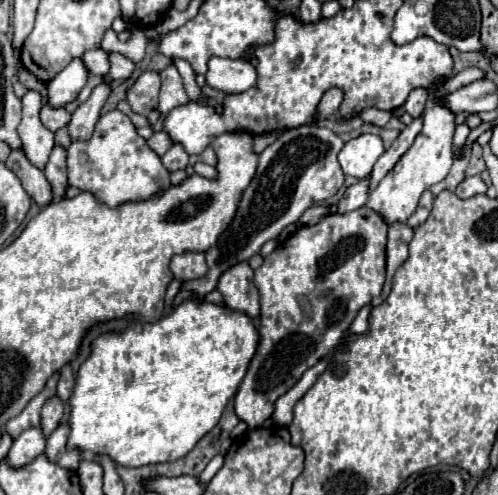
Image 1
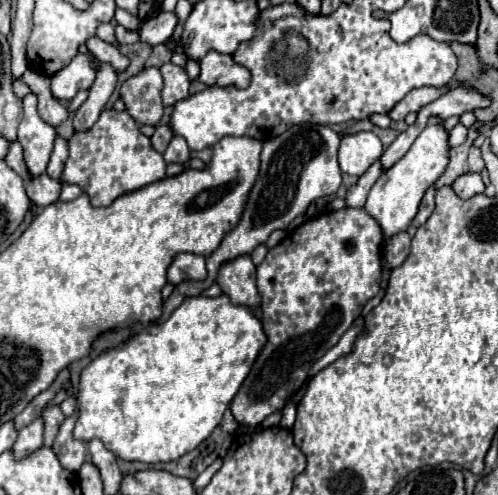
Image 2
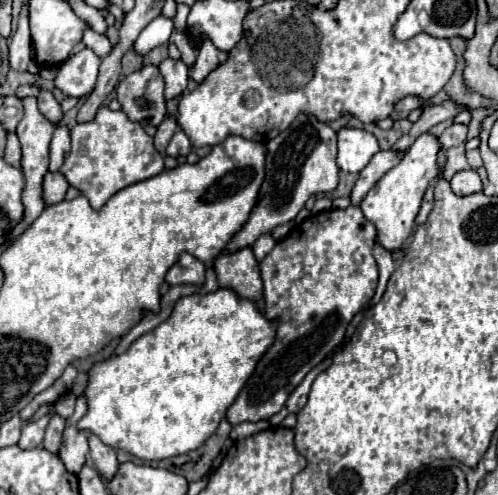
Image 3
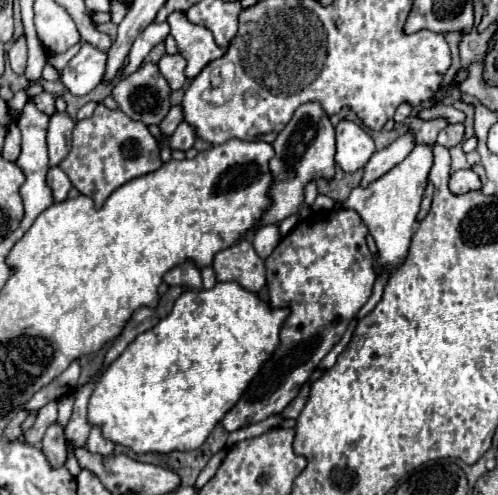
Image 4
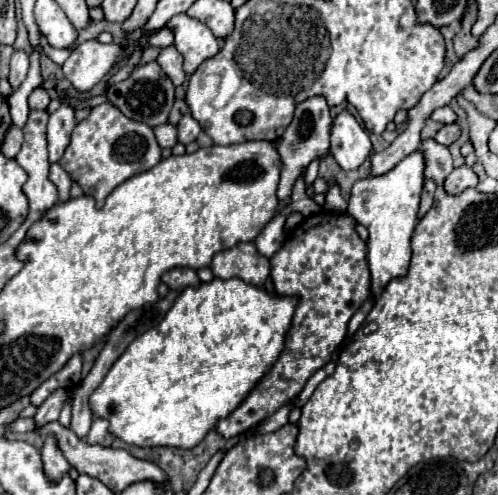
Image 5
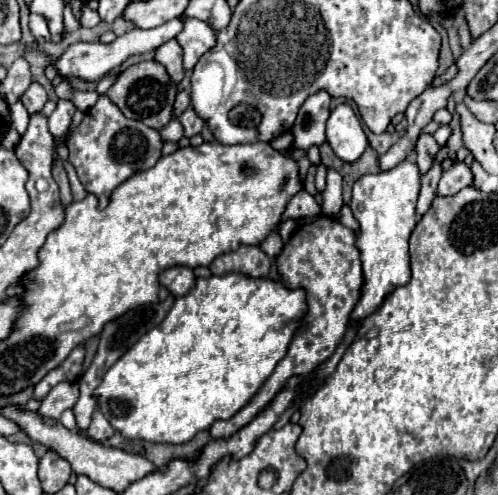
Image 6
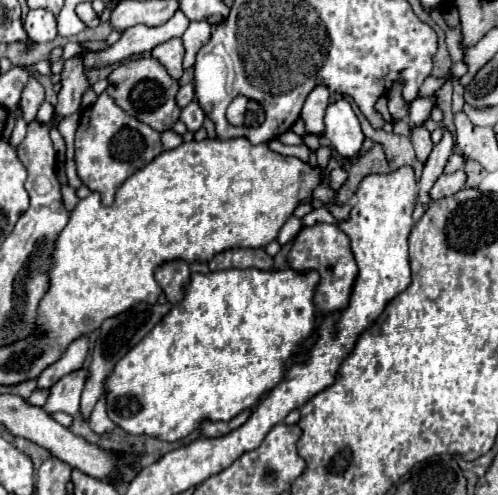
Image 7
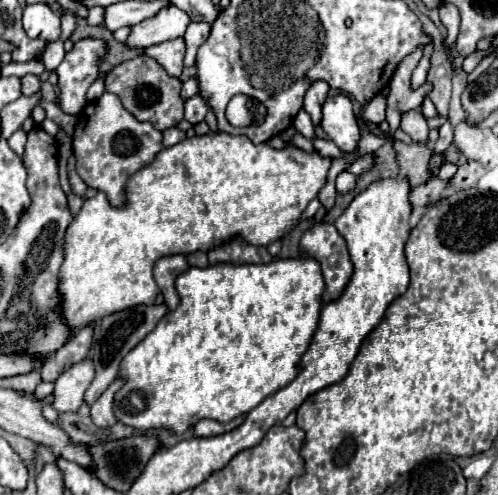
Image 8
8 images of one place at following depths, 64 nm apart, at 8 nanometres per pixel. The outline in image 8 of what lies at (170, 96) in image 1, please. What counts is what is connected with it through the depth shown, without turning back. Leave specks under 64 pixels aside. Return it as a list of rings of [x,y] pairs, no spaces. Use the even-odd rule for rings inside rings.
[[[174,38],[164,44],[156,44],[152,48],[146,48],[144,54],[158,60],[158,64],[164,66],[164,70],[170,76],[178,78],[182,74],[182,68],[184,68],[182,66],[182,60],[184,60],[184,40],[182,38]]]

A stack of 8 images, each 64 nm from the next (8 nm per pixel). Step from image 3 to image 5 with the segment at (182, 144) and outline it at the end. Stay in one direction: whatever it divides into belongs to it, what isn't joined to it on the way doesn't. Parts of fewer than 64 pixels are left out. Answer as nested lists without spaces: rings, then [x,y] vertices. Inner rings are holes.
[[[184,114],[182,116],[182,120],[180,120],[180,124],[178,124],[178,142],[180,144],[190,144],[190,142],[194,142],[196,140],[196,136],[200,134],[200,124],[190,116],[190,114]]]

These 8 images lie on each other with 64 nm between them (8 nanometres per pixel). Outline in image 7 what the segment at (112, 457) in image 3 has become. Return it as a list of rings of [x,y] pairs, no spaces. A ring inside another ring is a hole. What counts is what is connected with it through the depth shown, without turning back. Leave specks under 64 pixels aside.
[[[102,396],[102,398],[98,400],[98,404],[94,406],[88,424],[90,424],[92,432],[96,432],[96,434],[106,434],[106,432],[112,432],[112,430],[114,430],[114,424],[112,424],[112,420],[108,420],[108,414],[106,414],[104,396]]]

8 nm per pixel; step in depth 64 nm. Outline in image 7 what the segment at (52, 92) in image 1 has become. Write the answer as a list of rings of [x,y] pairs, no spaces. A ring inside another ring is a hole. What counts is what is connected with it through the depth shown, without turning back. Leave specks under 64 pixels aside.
[[[176,12],[176,16],[172,16],[166,24],[156,26],[156,28],[144,28],[144,26],[126,28],[124,34],[122,34],[122,38],[120,38],[118,42],[114,42],[110,48],[106,48],[106,50],[90,50],[90,48],[86,48],[86,46],[82,46],[82,44],[70,42],[70,44],[64,46],[62,58],[52,64],[52,72],[54,72],[54,74],[60,74],[60,72],[64,70],[64,62],[66,62],[68,58],[82,58],[82,64],[84,64],[84,70],[86,70],[86,72],[88,72],[88,70],[96,70],[96,68],[104,68],[104,66],[114,66],[114,64],[118,64],[120,60],[124,60],[124,58],[128,58],[128,56],[132,56],[132,54],[146,54],[146,52],[152,52],[154,46],[158,46],[158,44],[162,44],[162,42],[168,42],[170,38],[180,38],[180,36],[184,34],[184,30],[188,28],[188,22],[190,22],[190,20],[184,18],[182,12]]]

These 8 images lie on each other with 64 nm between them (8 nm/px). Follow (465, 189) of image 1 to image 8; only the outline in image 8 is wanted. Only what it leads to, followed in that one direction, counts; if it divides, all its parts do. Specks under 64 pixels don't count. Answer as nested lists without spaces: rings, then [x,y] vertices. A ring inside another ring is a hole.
[[[430,178],[426,184],[420,184],[418,188],[412,188],[412,192],[410,192],[410,202],[412,202],[412,206],[436,204],[440,198],[444,198],[446,188],[448,188],[448,180]]]

